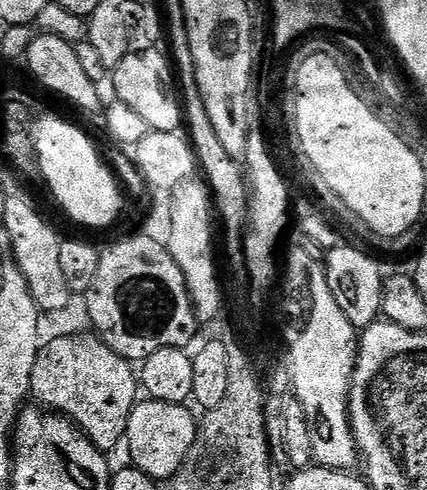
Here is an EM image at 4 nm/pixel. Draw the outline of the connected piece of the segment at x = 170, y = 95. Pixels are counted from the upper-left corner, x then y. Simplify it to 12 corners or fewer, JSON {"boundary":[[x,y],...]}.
{"boundary":[[127,55],[115,98],[149,129],[179,132],[182,99],[169,56]]}

